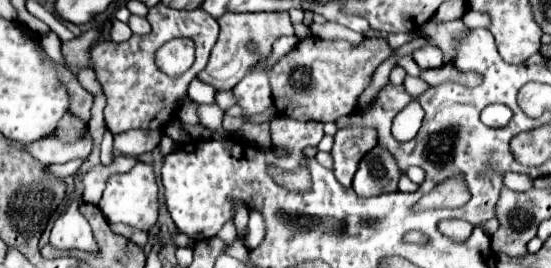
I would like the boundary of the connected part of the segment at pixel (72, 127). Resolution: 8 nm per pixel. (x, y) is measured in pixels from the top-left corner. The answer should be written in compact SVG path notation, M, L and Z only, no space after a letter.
M71 112L59 122L59 128L55 130L59 136L63 136L65 140L77 140L77 136L79 136L79 132L85 128L85 124L77 118L77 116L73 116Z

